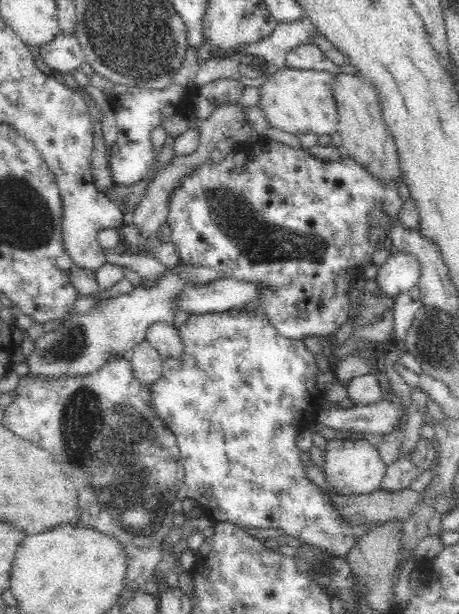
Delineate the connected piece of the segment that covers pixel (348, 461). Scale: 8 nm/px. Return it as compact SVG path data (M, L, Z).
M357 437L351 439L326 439L323 451L325 484L333 496L352 496L380 490L386 472L378 456L377 447Z

